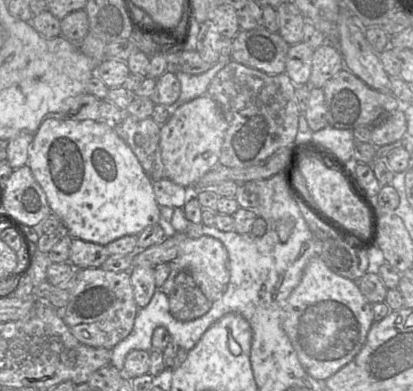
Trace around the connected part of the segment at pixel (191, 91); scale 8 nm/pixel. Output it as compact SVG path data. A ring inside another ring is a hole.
M220 57L218 62L212 65L210 69L198 75L191 75L182 71L177 71L175 75L181 84L181 90L176 102L173 105L168 106L171 108L171 114L182 104L205 95L211 80L218 71L220 71L230 61L231 57Z

